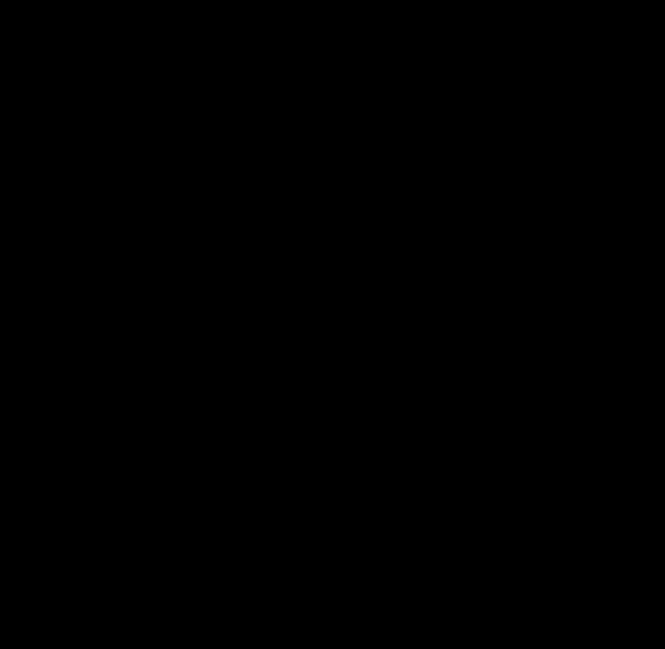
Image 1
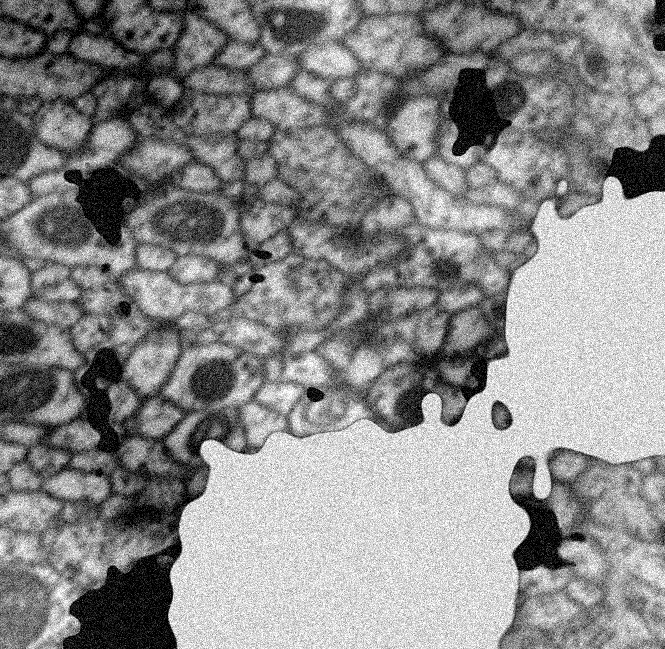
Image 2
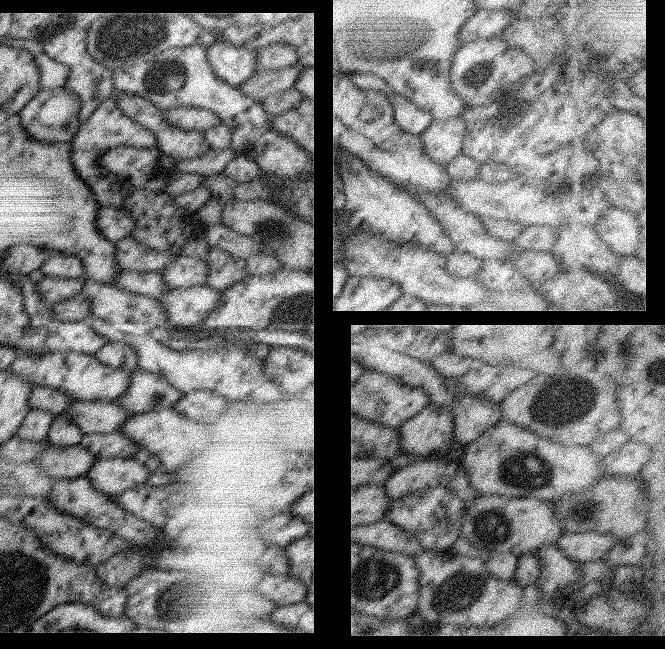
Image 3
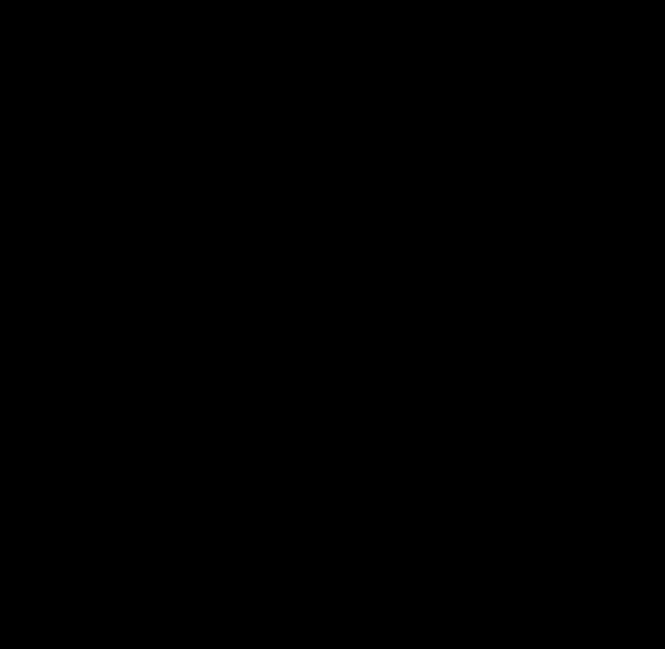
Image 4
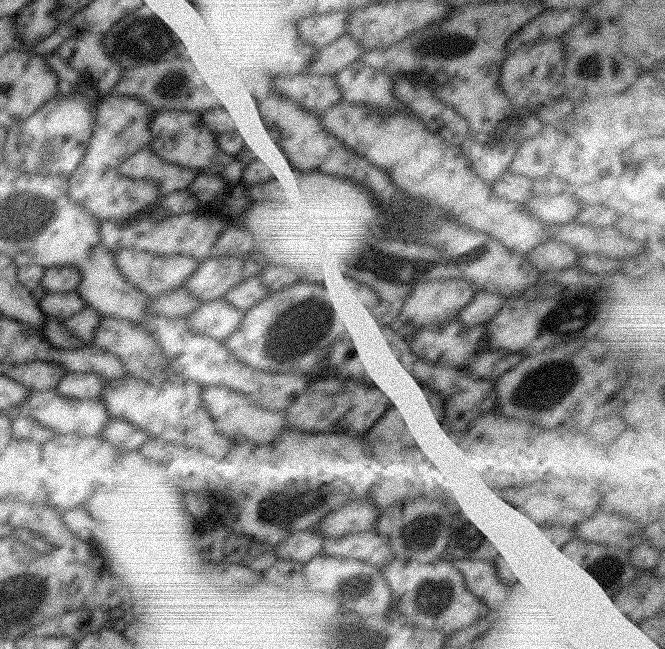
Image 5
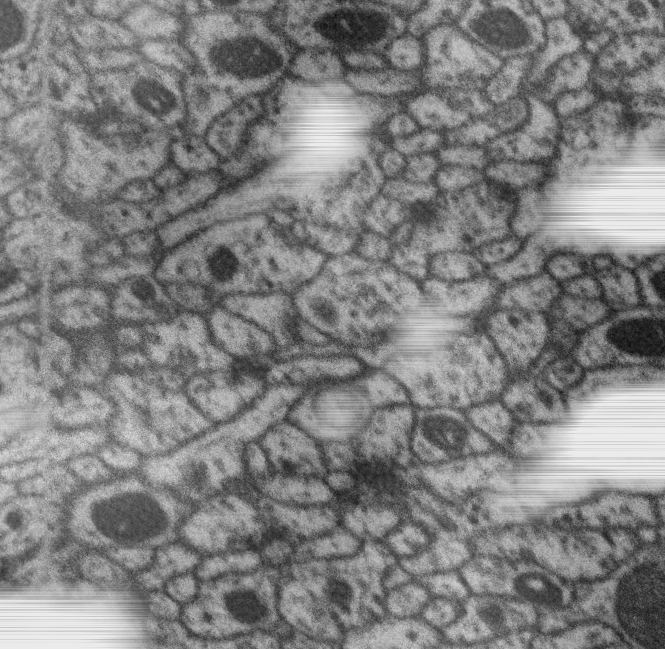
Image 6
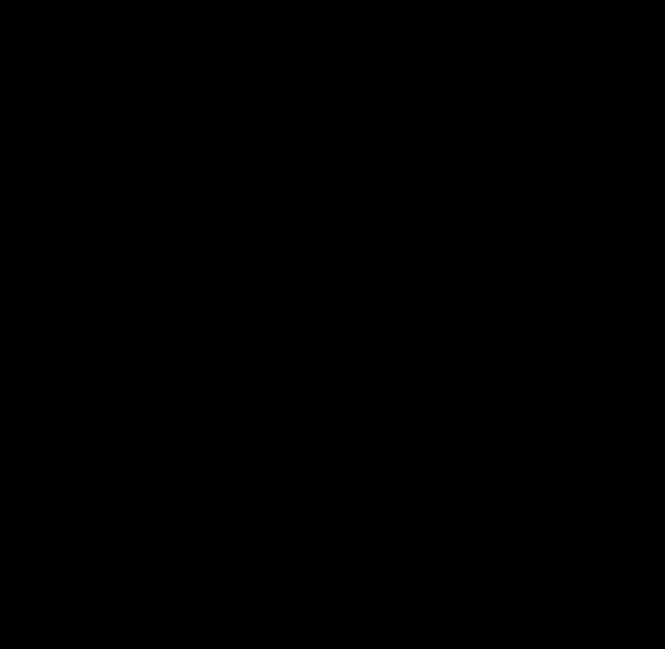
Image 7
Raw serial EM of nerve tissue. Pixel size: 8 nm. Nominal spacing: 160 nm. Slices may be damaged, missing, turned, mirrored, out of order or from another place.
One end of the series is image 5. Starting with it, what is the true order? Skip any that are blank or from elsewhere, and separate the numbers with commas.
5, 3, 6, 2

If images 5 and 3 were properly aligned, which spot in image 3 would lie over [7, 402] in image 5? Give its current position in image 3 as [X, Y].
[58, 365]

